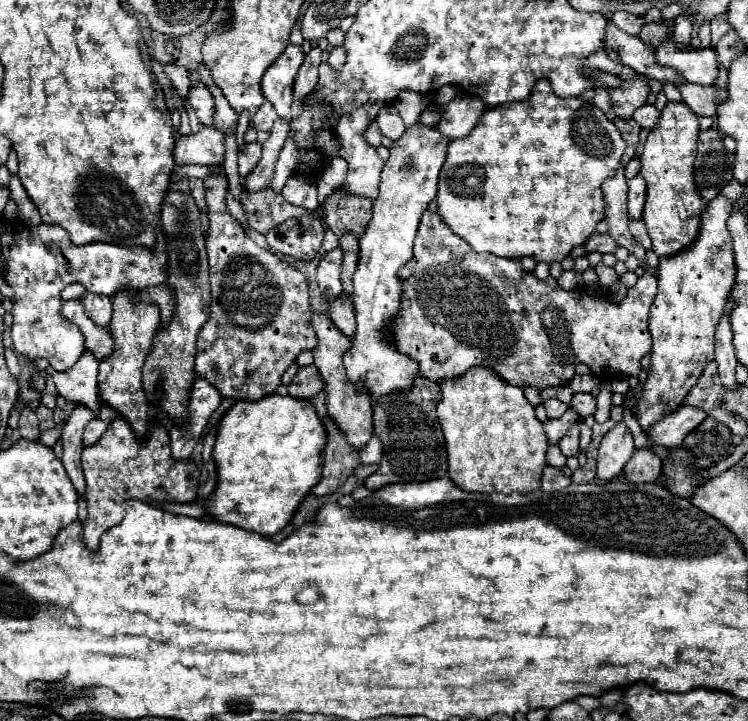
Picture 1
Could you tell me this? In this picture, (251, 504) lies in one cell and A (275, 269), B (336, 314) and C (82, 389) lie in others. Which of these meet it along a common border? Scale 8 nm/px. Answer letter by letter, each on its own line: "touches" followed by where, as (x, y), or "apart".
A: touches (256, 399)
B: apart
C: apart

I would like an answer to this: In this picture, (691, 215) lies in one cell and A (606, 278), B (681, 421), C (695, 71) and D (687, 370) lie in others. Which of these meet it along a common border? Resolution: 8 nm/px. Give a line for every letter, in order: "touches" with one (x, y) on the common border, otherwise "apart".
A: apart
B: apart
C: apart
D: touches (692, 241)

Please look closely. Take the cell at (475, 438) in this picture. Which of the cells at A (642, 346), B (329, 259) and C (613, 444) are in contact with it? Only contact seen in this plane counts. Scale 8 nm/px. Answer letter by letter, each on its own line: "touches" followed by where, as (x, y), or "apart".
A: touches (486, 366)
B: apart
C: apart

